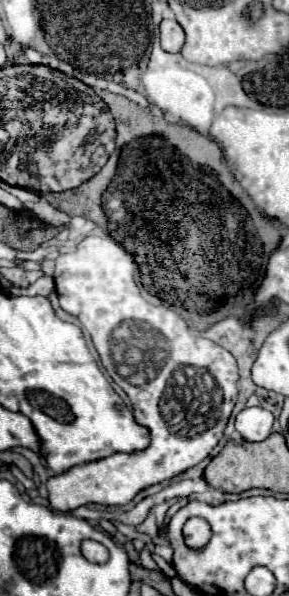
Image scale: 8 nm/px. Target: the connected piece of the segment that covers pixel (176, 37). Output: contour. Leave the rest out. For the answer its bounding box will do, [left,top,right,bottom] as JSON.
[160,19,184,53]

